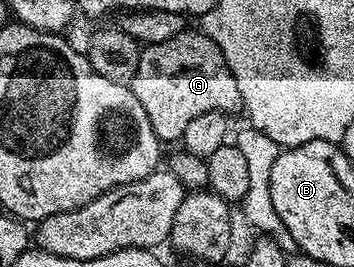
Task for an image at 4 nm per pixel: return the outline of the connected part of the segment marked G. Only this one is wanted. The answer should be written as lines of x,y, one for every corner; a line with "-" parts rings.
186,30
175,38
167,38
167,42
144,45
131,87
135,98
143,102
143,110
147,110
147,118
151,118
151,126
162,142
180,141
187,122
199,118
199,114
233,114
242,107
239,86
223,58
221,46
200,30

